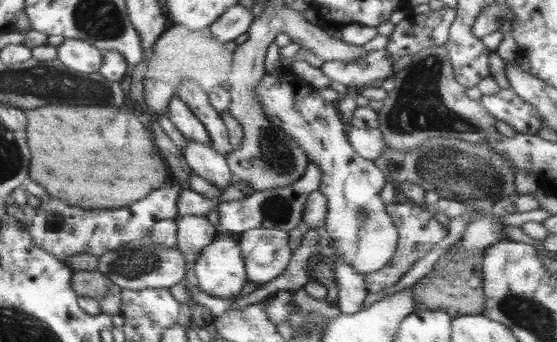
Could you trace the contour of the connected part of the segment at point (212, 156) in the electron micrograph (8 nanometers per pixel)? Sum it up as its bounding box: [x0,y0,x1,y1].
[183,139,235,193]

